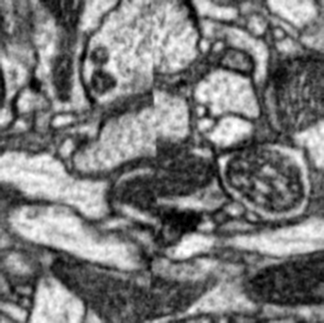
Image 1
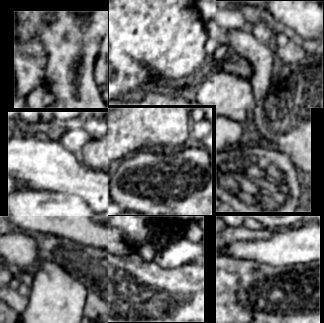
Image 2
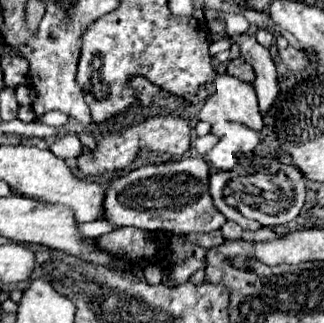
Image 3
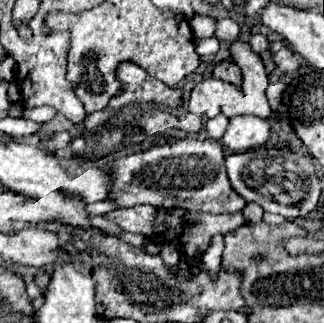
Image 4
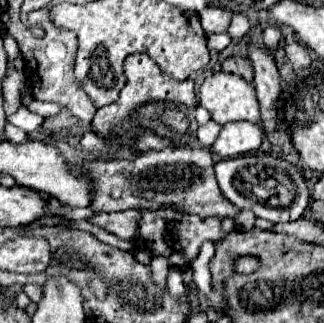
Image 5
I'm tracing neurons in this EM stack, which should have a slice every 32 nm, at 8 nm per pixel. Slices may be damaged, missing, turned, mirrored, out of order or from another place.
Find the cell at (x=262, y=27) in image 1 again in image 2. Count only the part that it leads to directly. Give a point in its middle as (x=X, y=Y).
(x=263, y=33)

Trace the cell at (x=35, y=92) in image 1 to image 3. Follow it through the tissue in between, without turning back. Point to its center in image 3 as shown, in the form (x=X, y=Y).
(x=25, y=94)

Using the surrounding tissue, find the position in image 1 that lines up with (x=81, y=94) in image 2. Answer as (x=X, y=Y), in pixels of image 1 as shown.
(x=68, y=94)

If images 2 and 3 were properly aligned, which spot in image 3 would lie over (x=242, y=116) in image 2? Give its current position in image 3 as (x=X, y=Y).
(x=258, y=126)

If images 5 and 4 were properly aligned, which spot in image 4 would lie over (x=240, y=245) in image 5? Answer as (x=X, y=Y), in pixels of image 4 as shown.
(x=250, y=239)

